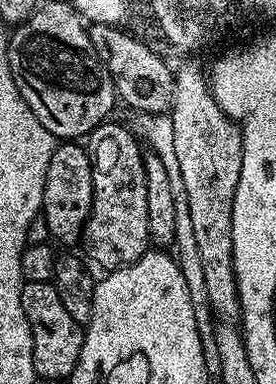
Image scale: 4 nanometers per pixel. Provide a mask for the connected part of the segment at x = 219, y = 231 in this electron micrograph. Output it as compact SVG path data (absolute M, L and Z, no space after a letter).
M184 64L175 69L170 115L176 157L190 201L190 217L204 268L209 304L215 315L232 320L241 313L232 256L232 204L243 164L241 127L216 104L209 79L196 64Z

